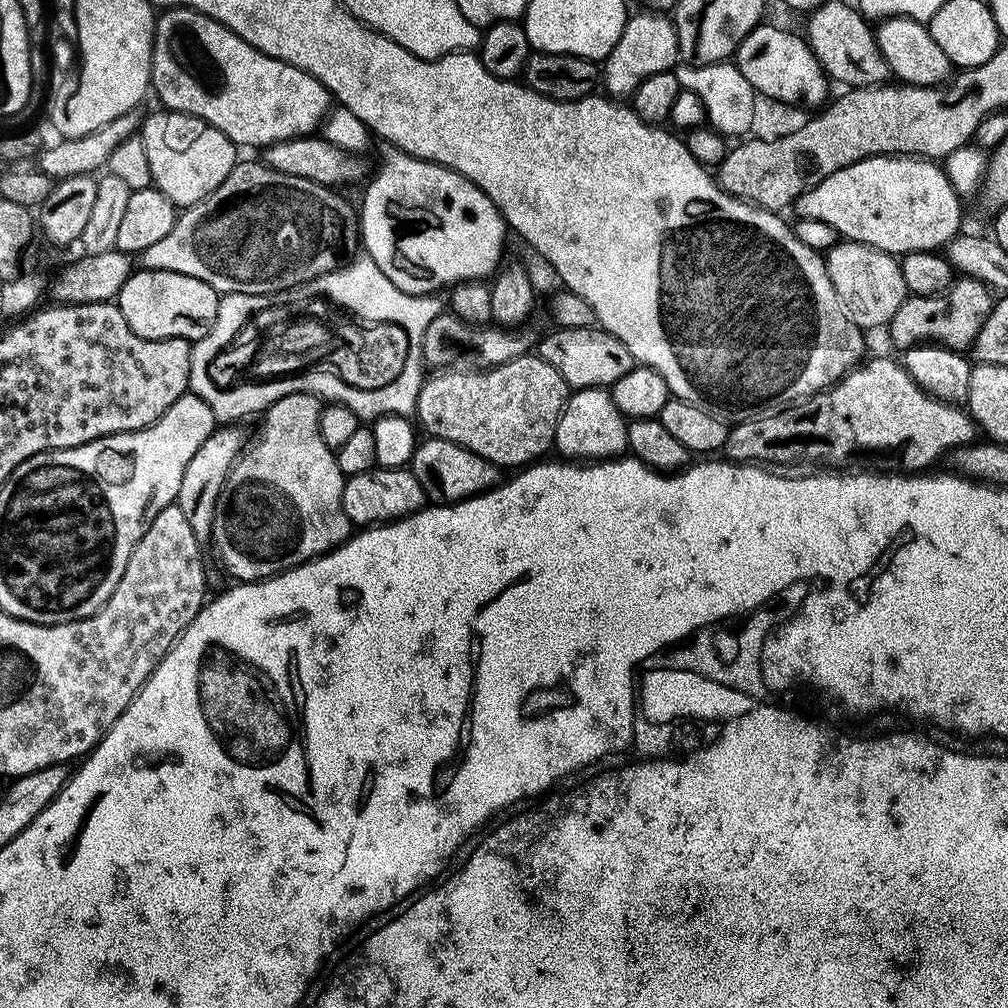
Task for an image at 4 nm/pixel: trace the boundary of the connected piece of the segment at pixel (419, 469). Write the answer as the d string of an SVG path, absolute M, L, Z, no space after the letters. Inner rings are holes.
M424 438L413 450L410 471L422 486L425 497L429 501L440 504L455 504L458 500L466 500L489 488L496 487L501 479L501 469L489 460L483 460L478 454L466 450L449 440Z

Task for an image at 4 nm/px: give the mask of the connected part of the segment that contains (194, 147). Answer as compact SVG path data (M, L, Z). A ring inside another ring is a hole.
M159 111L153 116L152 113L145 115L138 133L142 146L146 146L152 183L158 191L166 194L166 198L170 198L172 204L197 204L218 190L222 182L226 182L226 174L230 174L238 162L237 145L226 138L222 130L210 126L197 116L188 116L184 112Z

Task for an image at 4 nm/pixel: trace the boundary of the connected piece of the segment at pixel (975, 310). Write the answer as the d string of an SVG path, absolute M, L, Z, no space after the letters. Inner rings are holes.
M964 274L953 279L944 291L937 292L934 296L909 295L886 325L886 332L892 339L893 346L900 348L899 350L915 348L917 344L925 342L935 342L943 344L951 352L964 354L975 343L976 335L990 314L993 303L994 296L988 285Z

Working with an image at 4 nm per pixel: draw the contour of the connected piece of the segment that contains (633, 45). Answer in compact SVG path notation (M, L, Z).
M643 10L637 16L629 15L624 21L622 38L602 64L602 88L609 97L628 98L636 87L654 74L671 72L680 60L678 34L673 17L651 10Z

